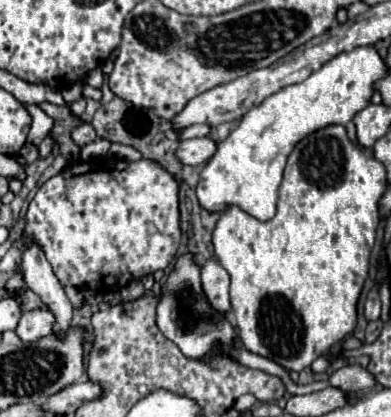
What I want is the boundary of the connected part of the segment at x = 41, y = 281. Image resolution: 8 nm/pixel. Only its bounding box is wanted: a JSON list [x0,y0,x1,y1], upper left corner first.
[22,242,72,334]

